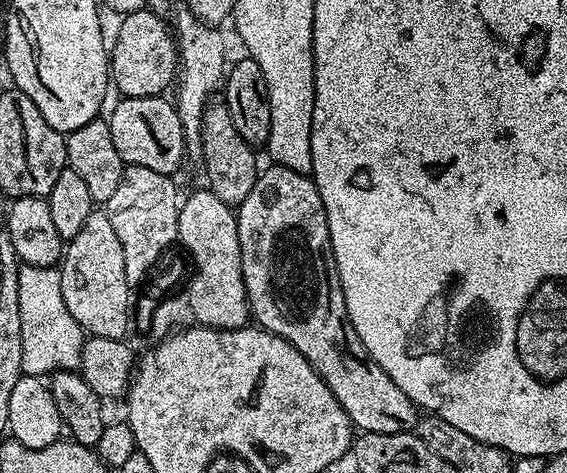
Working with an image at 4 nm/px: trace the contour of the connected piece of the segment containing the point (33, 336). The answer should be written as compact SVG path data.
M22 265L19 272L19 314L22 315L23 366L21 371L24 375L41 378L54 372L76 371L80 367L85 333L63 301L61 274L56 267Z

